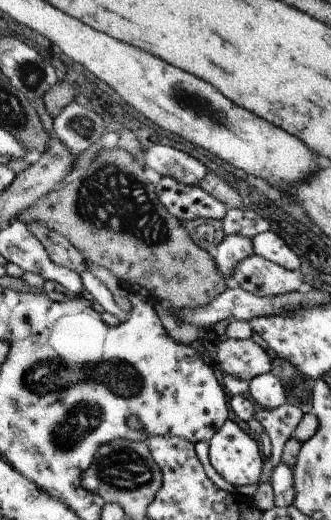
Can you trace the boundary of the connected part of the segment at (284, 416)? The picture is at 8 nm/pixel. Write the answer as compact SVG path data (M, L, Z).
M289 403L277 406L273 410L259 409L254 419L263 426L271 439L271 458L269 462L276 467L281 463L281 454L285 442L291 438L293 431L301 420L304 412Z

